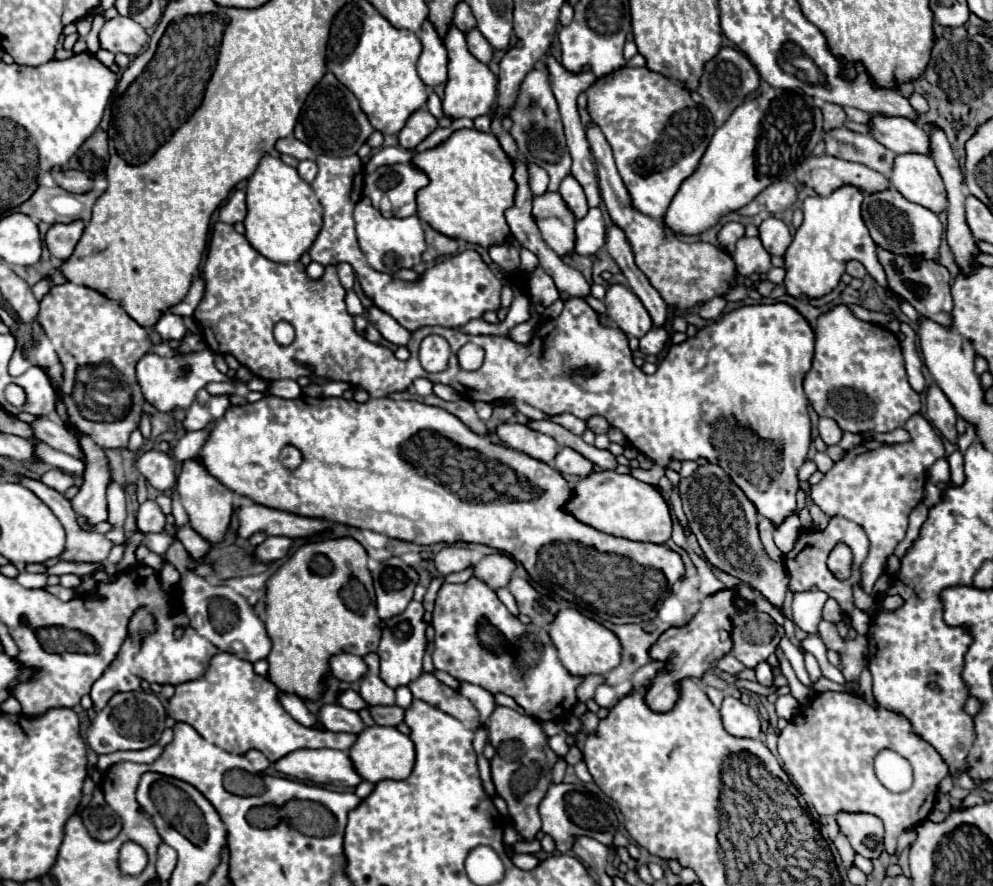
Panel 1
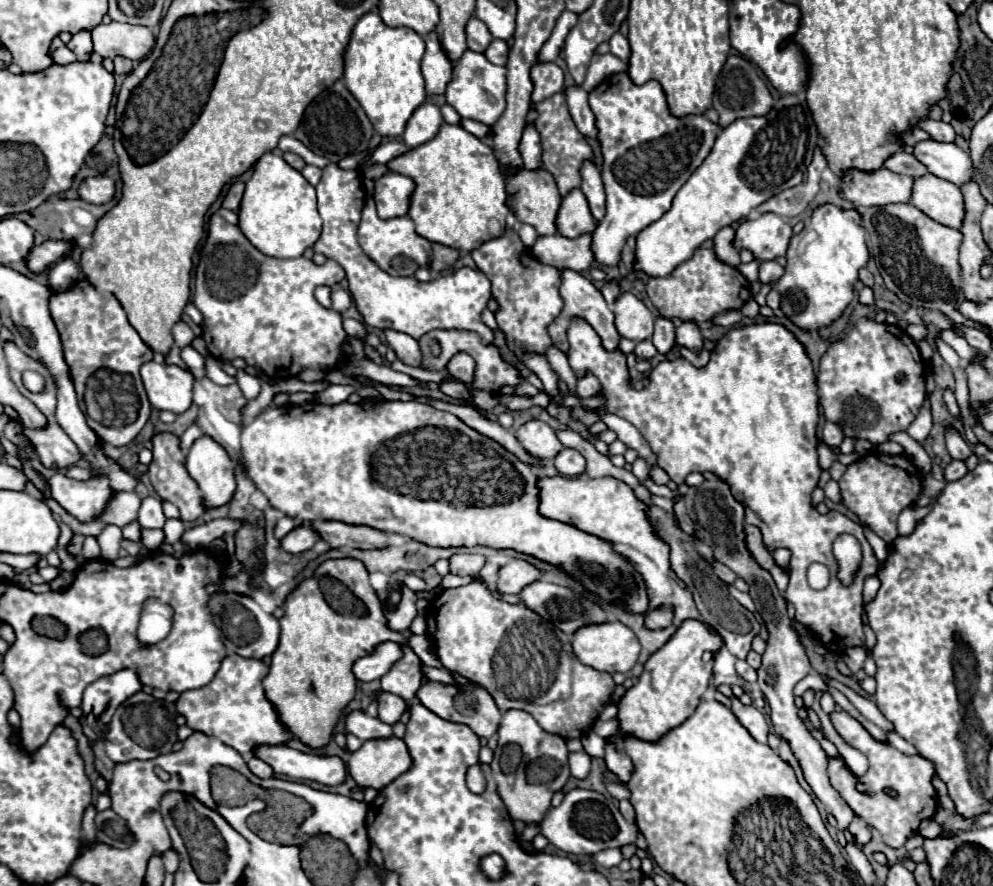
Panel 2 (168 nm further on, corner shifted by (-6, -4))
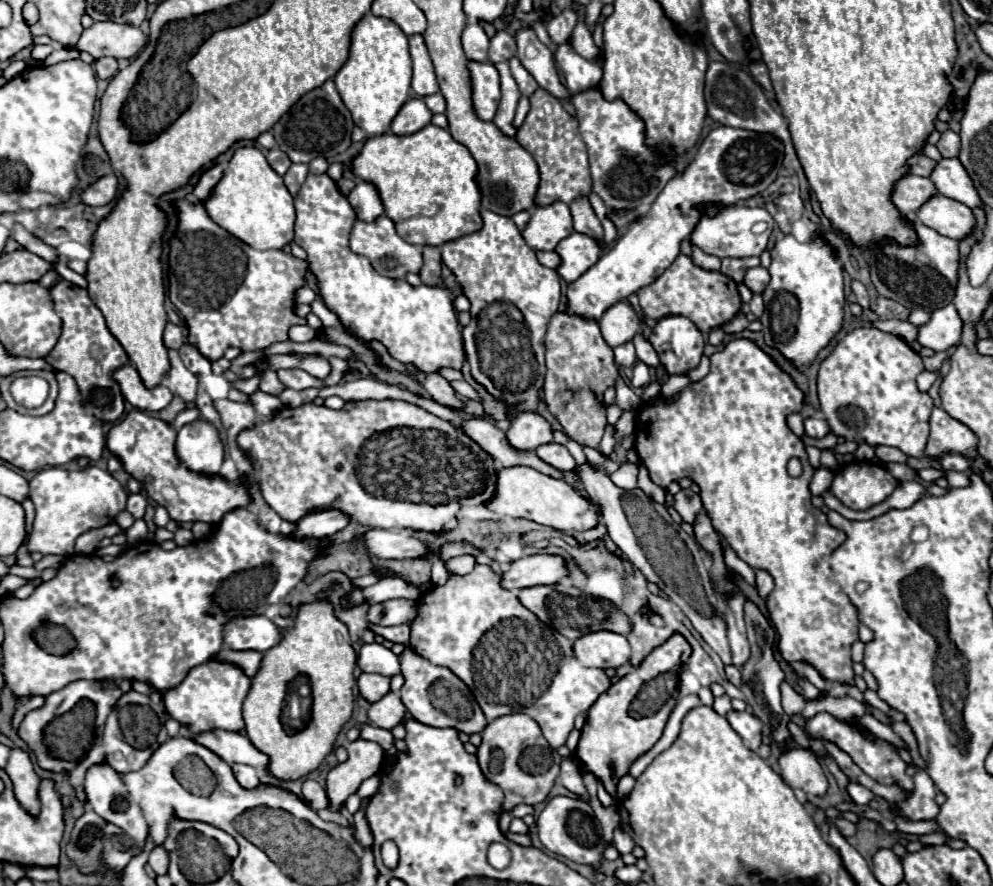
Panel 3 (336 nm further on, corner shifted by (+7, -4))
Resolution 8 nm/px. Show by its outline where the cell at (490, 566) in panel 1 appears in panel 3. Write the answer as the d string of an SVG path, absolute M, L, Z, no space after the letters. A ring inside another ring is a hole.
M530 555L512 563L502 577L502 587L524 589L534 585L554 585L568 575L566 559L560 555Z

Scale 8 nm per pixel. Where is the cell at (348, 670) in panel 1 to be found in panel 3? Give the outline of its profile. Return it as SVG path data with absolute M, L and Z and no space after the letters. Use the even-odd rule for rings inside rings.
M380 643L364 645L358 655L358 665L366 673L380 673L386 677L394 677L400 673L398 657Z

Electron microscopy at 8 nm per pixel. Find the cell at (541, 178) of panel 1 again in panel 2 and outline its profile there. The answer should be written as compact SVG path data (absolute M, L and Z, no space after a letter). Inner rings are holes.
M533 125L525 127L519 149L521 149L525 169L539 169L543 165L541 163L541 141L539 141L539 133L535 131Z

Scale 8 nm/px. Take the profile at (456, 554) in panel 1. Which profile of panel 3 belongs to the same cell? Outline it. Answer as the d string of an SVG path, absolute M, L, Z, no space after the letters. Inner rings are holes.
M460 555L460 557L446 561L448 571L454 575L468 575L474 569L474 565L476 565L476 559L472 555Z

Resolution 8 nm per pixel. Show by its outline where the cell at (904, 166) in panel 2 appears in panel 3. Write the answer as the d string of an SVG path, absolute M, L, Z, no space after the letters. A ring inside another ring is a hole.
M914 155L908 165L910 165L910 173L920 175L920 177L930 177L930 171L934 171L934 159L926 157L926 155Z

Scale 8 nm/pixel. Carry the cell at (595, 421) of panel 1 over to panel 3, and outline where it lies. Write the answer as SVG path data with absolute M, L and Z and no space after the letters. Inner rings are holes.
M556 313L550 319L544 345L548 371L542 401L570 439L574 439L582 447L596 449L604 435L604 427L608 425L604 391L608 387L616 387L618 379L612 347L602 339L596 321L566 313Z

